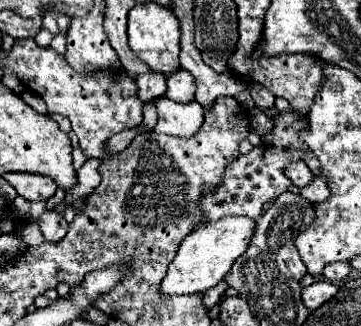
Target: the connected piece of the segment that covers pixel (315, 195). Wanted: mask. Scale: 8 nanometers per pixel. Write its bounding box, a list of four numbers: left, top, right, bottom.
[300,178,330,204]

